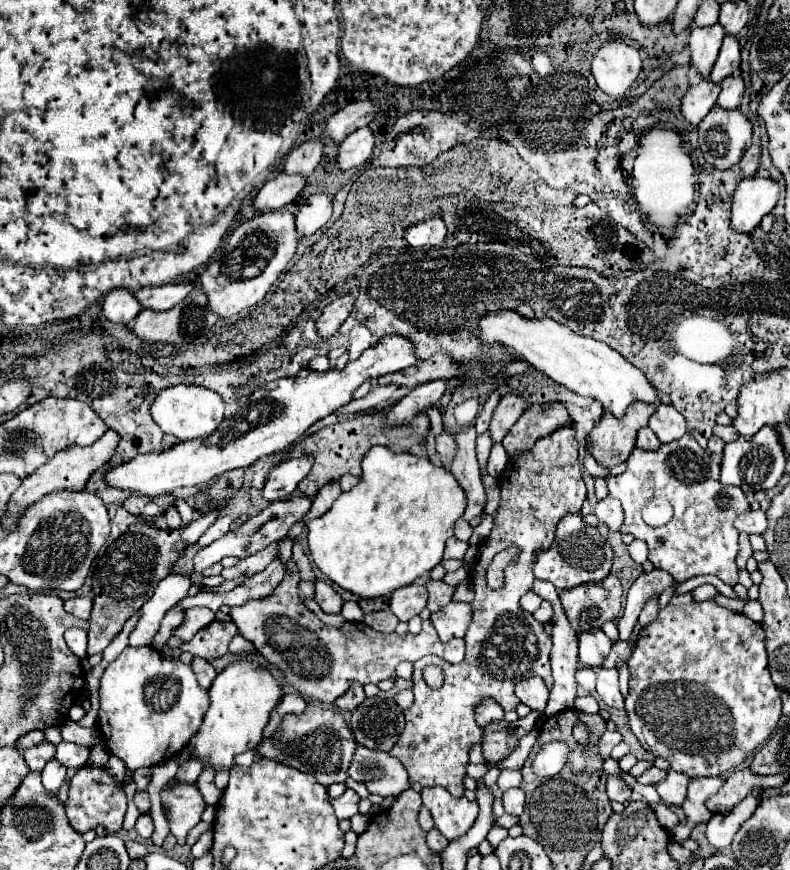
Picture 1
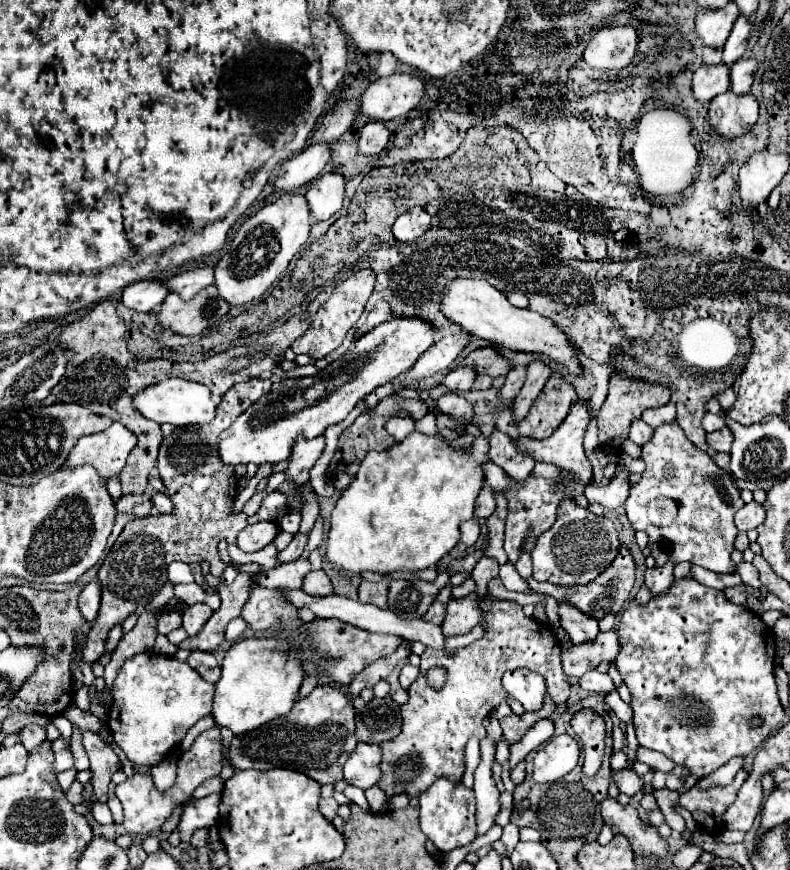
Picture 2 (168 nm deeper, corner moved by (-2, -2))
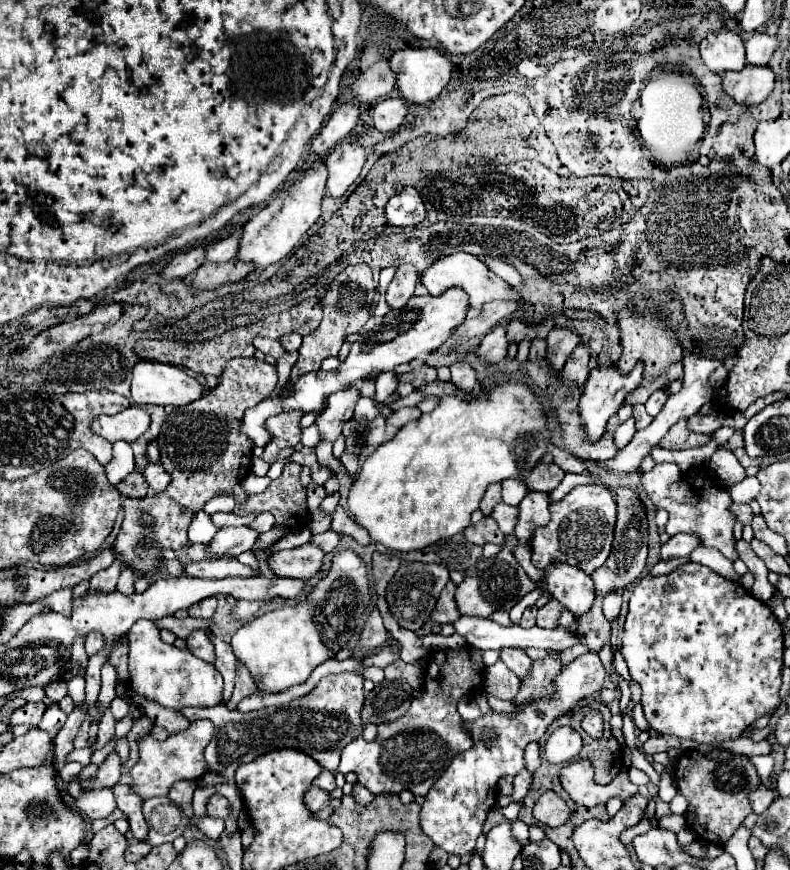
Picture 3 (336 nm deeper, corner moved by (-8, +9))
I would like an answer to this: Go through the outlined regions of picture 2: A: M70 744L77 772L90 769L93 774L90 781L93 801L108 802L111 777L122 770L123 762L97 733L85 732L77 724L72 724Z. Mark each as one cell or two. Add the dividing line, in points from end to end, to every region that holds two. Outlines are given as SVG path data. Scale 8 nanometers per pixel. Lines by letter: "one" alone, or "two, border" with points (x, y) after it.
A: two, border (84, 731), (81, 735), (81, 743), (88, 757), (90, 768)

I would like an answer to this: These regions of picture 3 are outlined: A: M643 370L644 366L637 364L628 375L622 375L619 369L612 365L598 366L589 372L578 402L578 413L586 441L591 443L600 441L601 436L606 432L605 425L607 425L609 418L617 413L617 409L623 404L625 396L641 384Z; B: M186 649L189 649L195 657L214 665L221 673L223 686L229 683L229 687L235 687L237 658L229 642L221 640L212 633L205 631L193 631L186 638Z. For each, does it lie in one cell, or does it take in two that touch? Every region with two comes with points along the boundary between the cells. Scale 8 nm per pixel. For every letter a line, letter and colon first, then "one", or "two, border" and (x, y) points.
A: one
B: two, border (210, 634), (215, 654), (213, 664)

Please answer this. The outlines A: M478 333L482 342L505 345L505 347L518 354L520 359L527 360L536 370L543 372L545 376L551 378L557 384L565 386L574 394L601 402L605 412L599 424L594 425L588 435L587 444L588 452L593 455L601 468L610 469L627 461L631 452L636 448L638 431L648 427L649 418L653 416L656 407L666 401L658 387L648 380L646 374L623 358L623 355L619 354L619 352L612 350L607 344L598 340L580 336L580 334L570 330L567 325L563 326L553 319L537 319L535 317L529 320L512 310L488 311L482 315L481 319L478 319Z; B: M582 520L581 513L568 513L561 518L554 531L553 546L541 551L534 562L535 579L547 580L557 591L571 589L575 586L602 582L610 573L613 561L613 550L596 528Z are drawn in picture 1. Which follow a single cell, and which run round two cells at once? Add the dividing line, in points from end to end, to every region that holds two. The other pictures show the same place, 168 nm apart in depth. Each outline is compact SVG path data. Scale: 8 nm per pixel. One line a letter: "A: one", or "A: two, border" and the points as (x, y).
A: two, border (656, 406), (653, 403), (635, 401), (621, 418), (616, 417), (609, 411), (605, 411)
B: one

